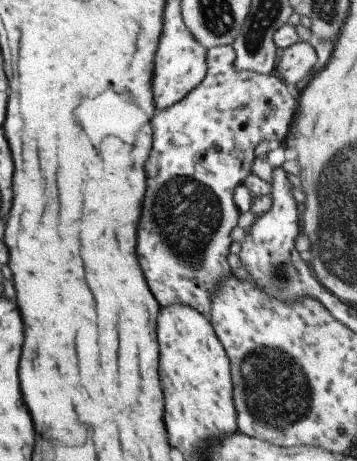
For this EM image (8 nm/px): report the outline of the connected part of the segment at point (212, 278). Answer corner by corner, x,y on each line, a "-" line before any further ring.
231,45
209,48
205,53
206,72
201,83
183,100
155,111
151,119
151,151
143,165
145,195
137,221
135,255
151,295
161,307
182,304
209,316
216,286
230,273
227,265
229,234
239,215
232,194
250,173
255,146
267,140
271,146
284,144
293,121
296,91
272,73
255,73
235,67

